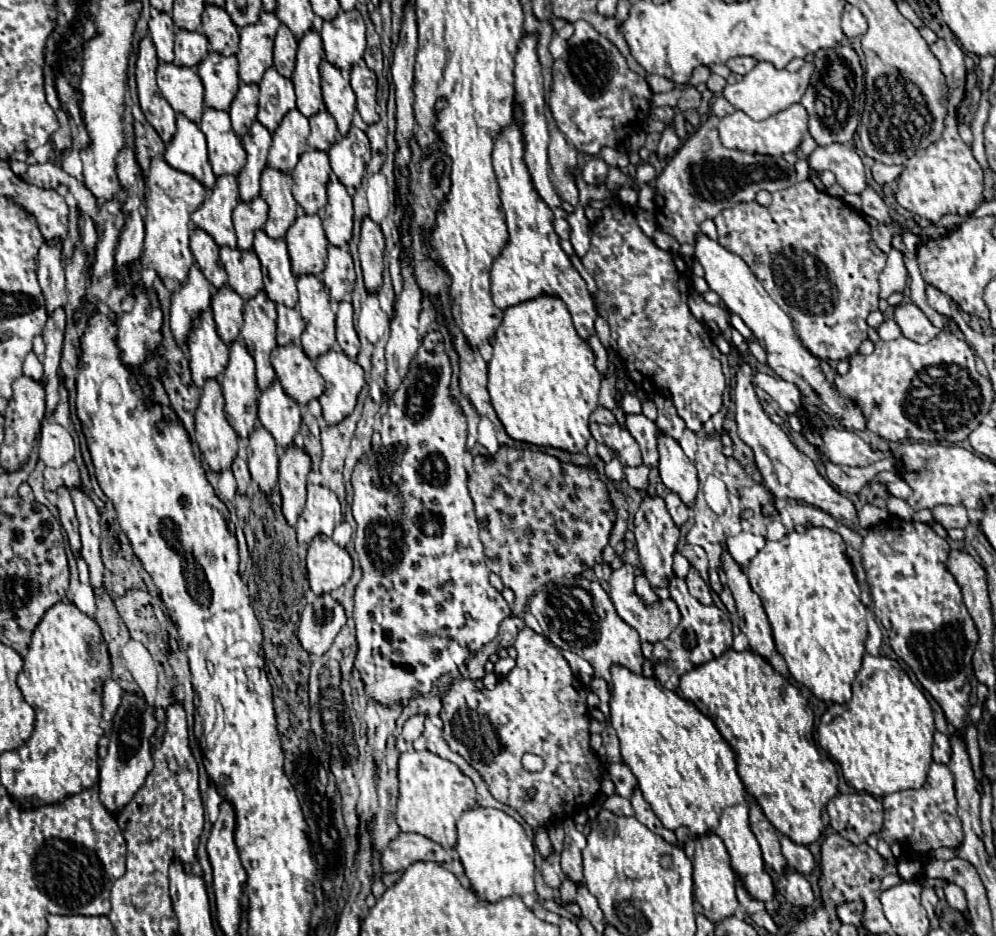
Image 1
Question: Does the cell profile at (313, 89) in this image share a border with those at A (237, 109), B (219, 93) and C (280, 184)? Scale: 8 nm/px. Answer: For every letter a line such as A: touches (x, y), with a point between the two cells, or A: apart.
A: apart
B: apart
C: apart

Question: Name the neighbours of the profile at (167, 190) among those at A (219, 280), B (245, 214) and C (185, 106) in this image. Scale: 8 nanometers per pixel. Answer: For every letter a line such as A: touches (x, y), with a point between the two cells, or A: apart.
A: touches (190, 248)
B: apart
C: apart

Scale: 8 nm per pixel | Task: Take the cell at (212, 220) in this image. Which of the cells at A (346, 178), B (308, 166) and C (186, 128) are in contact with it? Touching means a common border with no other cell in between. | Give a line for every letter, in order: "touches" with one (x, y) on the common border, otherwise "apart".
A: apart
B: apart
C: touches (214, 185)

